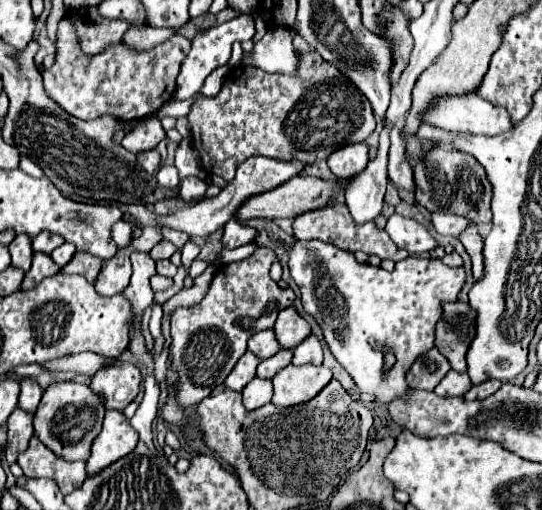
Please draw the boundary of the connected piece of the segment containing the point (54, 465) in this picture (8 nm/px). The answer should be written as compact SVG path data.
M38 436L30 438L28 450L20 452L18 464L28 478L52 478L62 494L70 494L80 488L86 480L86 464L84 462L66 462L48 450Z

